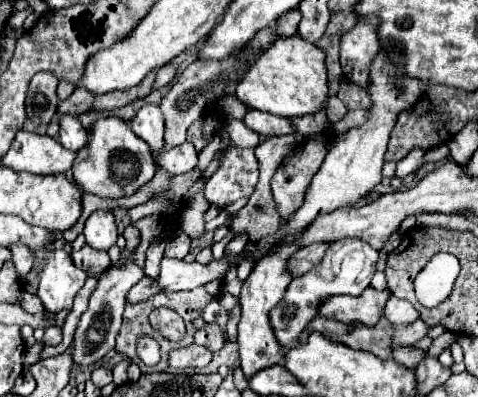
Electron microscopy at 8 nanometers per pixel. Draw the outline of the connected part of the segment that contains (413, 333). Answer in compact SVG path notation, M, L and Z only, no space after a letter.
M419 318L419 320L415 320L413 324L409 324L409 326L395 326L395 336L393 336L393 348L395 346L409 346L409 344L415 344L415 342L419 342L421 338L425 338L427 334L429 334L429 326Z

